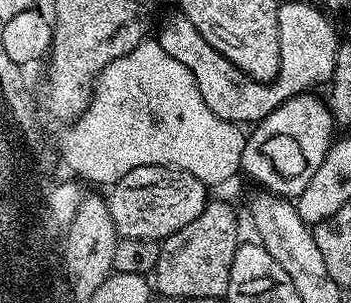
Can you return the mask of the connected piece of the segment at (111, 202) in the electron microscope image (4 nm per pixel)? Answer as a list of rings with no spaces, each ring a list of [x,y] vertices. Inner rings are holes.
[[[165,165],[134,167],[130,175],[122,175],[107,194],[108,210],[120,237],[133,237],[147,241],[163,241],[174,235],[186,223],[194,223],[202,215],[210,200],[209,190],[194,175]]]

